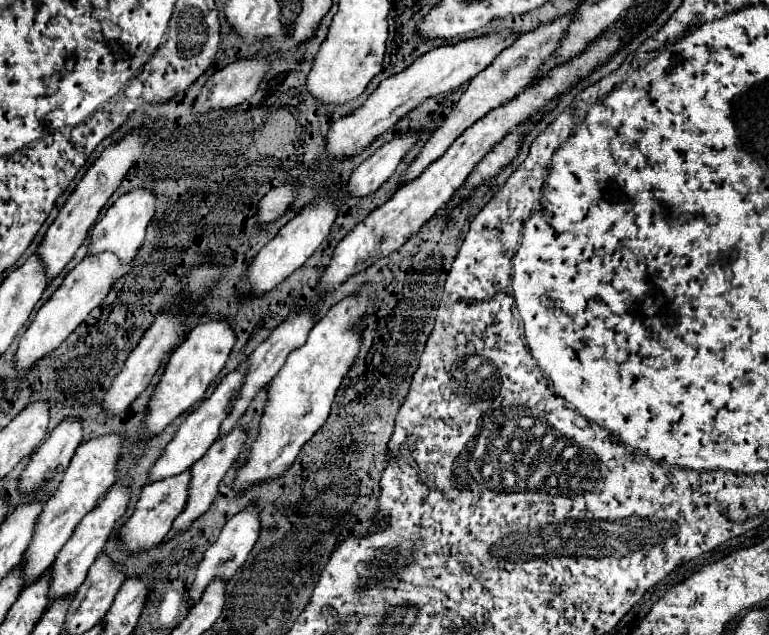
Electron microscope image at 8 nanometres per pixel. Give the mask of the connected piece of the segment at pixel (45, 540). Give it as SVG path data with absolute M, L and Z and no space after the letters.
M104 435L98 439L86 441L76 449L76 455L72 457L72 463L68 465L68 471L64 473L64 479L62 479L58 491L44 503L44 509L36 519L32 541L22 555L20 569L24 575L26 587L30 583L34 583L36 579L40 579L48 571L48 567L56 559L56 553L70 539L70 535L72 535L74 527L80 523L80 519L96 507L98 499L116 481L116 461L120 457L120 443L122 443L122 439L118 435Z

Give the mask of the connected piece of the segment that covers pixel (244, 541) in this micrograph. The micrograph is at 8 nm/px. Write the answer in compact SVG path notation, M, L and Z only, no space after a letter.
M246 507L244 511L240 511L238 515L234 515L222 529L218 541L214 545L208 547L208 551L204 553L204 559L200 561L198 565L198 571L196 571L196 579L188 591L188 603L190 607L200 601L204 589L208 587L210 581L214 579L222 579L222 581L230 581L234 577L234 573L238 571L238 567L248 559L248 553L252 551L254 543L258 541L258 535L260 535L260 519L258 519L258 509L256 507Z

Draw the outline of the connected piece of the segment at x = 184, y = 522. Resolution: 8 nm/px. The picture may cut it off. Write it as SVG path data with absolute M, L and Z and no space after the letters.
M234 429L234 431L230 431L226 437L222 437L220 441L216 441L216 443L208 449L208 453L206 453L200 461L196 461L196 463L192 465L192 479L190 479L190 485L188 485L188 503L186 503L184 511L174 519L174 525L172 525L172 529L168 531L164 543L170 541L170 539L174 539L174 537L178 537L178 535L184 533L184 531L188 531L188 527L190 527L198 517L202 517L202 515L210 509L210 505L212 505L212 501L214 501L214 497L216 497L216 493L218 493L218 483L222 481L224 473L226 473L226 471L234 465L234 461L238 459L244 441L246 441L246 433L244 433L242 429Z

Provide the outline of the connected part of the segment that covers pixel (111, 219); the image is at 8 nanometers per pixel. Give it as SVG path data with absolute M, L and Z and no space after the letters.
M134 189L126 195L122 195L106 211L106 215L94 225L92 235L90 235L90 243L88 243L88 255L112 251L120 259L120 263L130 263L144 241L144 231L154 215L154 203L156 203L156 197L150 191L142 191L142 189Z

